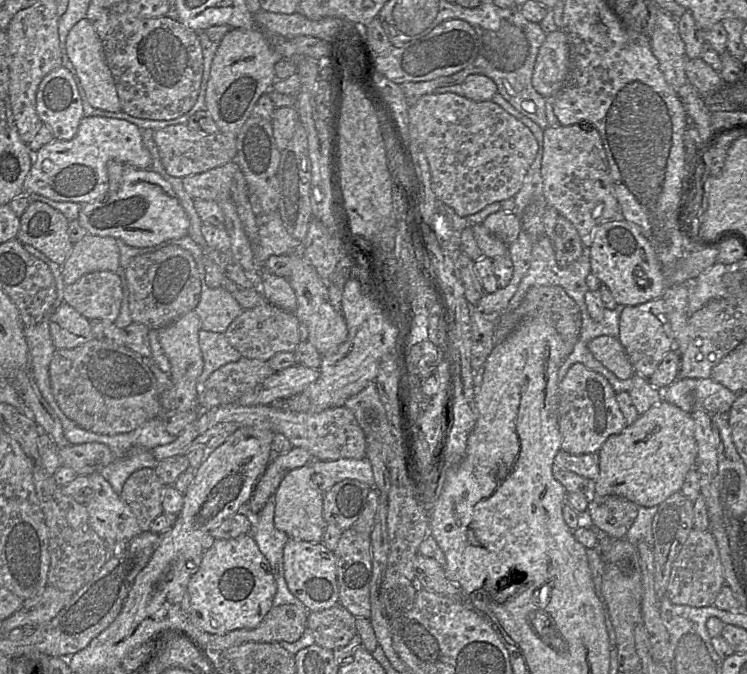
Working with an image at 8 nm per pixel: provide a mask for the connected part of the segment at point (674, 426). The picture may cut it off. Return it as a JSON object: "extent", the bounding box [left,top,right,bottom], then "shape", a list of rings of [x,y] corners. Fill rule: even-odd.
{"extent":[591,402,697,507],"shape":[[[659,402],[639,415],[634,423],[627,425],[620,433],[609,436],[604,442],[597,453],[599,474],[593,481],[591,495],[617,495],[640,507],[658,506],[675,492],[681,491],[687,472],[695,468],[697,453],[691,414],[668,402]]]}

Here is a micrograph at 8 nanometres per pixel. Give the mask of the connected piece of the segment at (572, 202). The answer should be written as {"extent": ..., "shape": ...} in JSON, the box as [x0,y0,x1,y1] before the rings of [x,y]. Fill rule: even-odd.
{"extent":[540,126,622,249],"shape":[[[547,126],[543,130],[540,171],[546,204],[573,224],[585,249],[589,248],[591,232],[595,227],[614,219],[622,219],[601,137],[593,126]]]}

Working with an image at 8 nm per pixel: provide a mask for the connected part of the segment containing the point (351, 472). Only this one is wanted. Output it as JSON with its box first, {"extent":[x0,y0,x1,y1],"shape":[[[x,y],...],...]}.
{"extent":[307,456,374,493],"shape":[[[366,456],[359,460],[349,458],[331,461],[313,460],[307,465],[312,467],[314,474],[322,476],[323,483],[317,487],[323,493],[345,479],[355,479],[370,488],[374,487],[372,467]]]}

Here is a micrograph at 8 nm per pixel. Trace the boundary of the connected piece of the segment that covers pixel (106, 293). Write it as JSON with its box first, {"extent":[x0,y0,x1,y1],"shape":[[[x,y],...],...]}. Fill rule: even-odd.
{"extent":[63,271,122,323],"shape":[[[111,271],[87,273],[75,283],[66,285],[63,292],[63,302],[90,321],[99,319],[114,323],[119,315],[122,299],[121,279],[116,272]]]}

